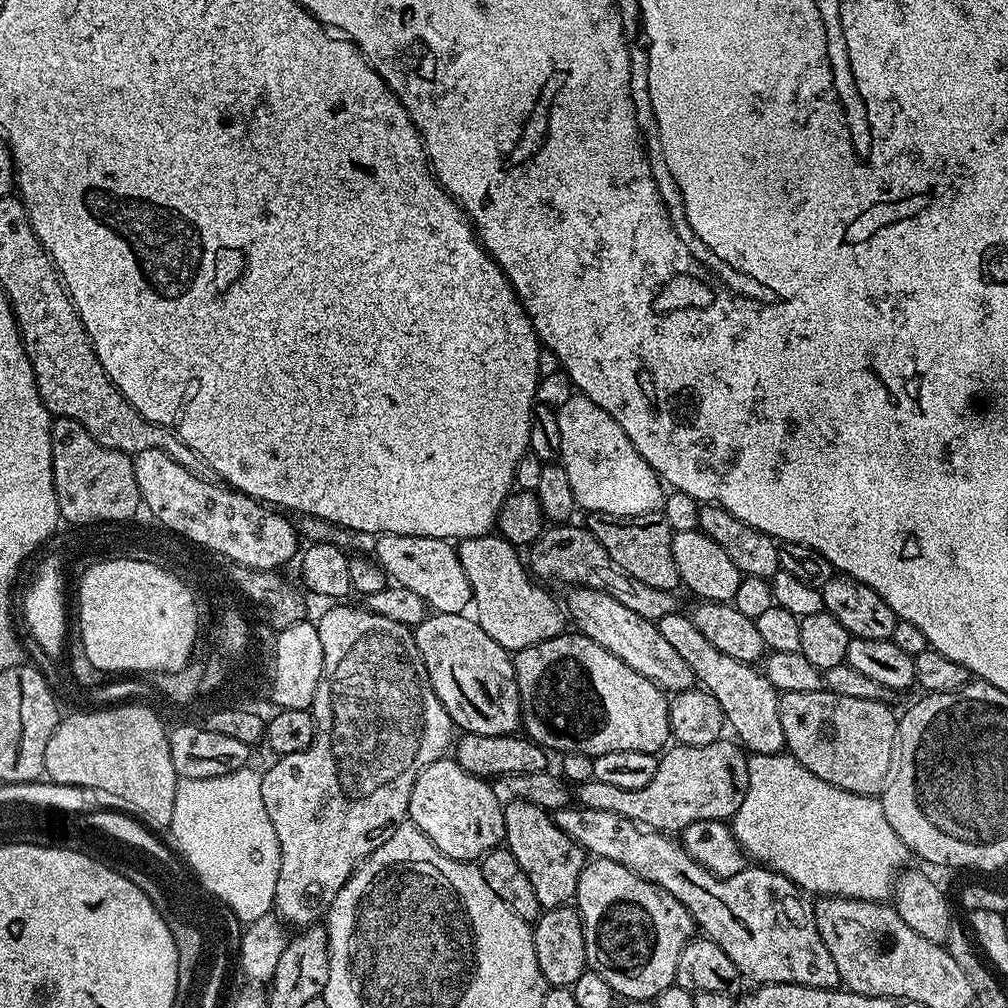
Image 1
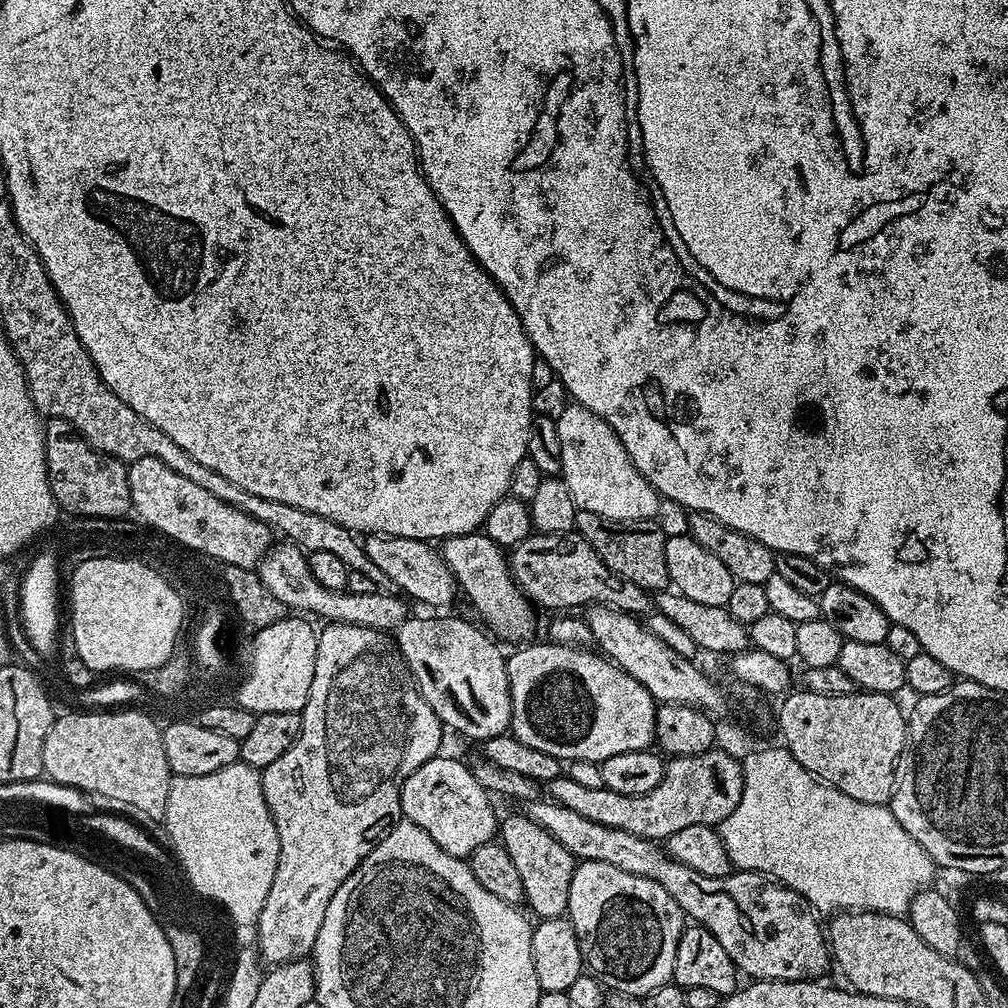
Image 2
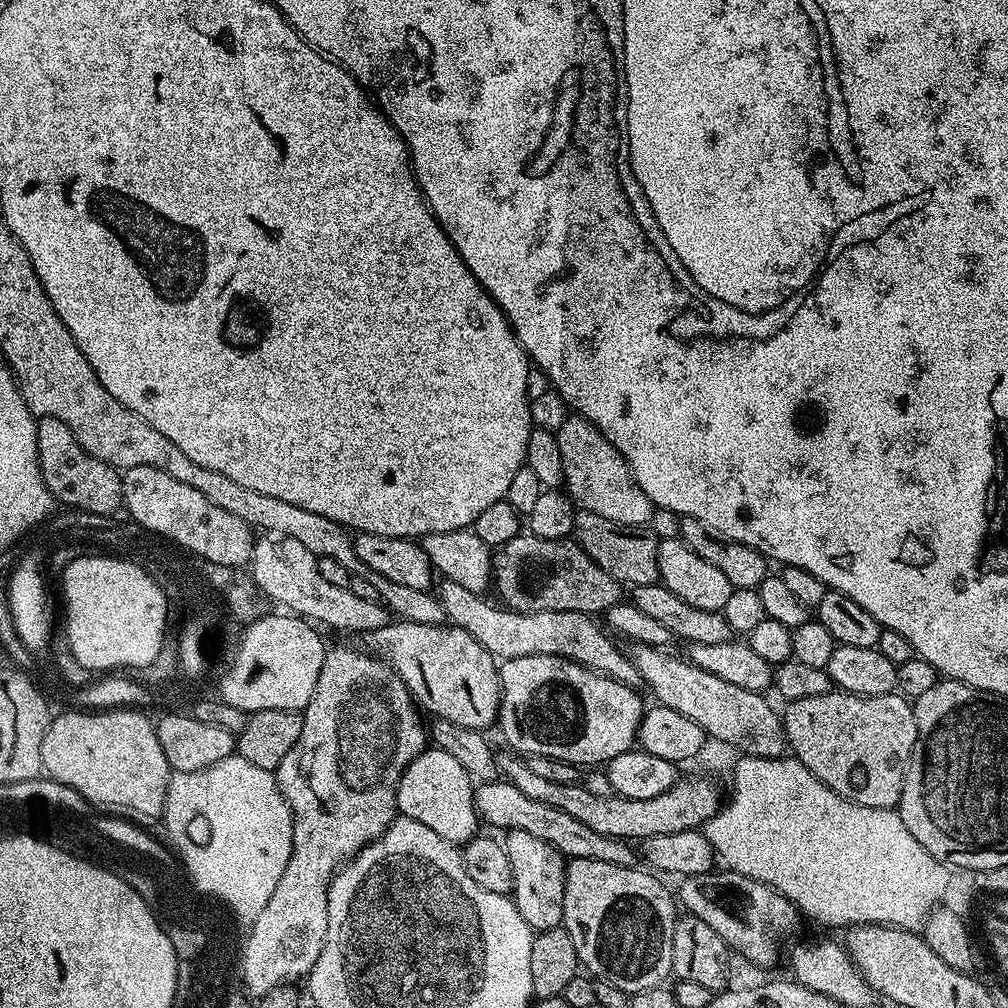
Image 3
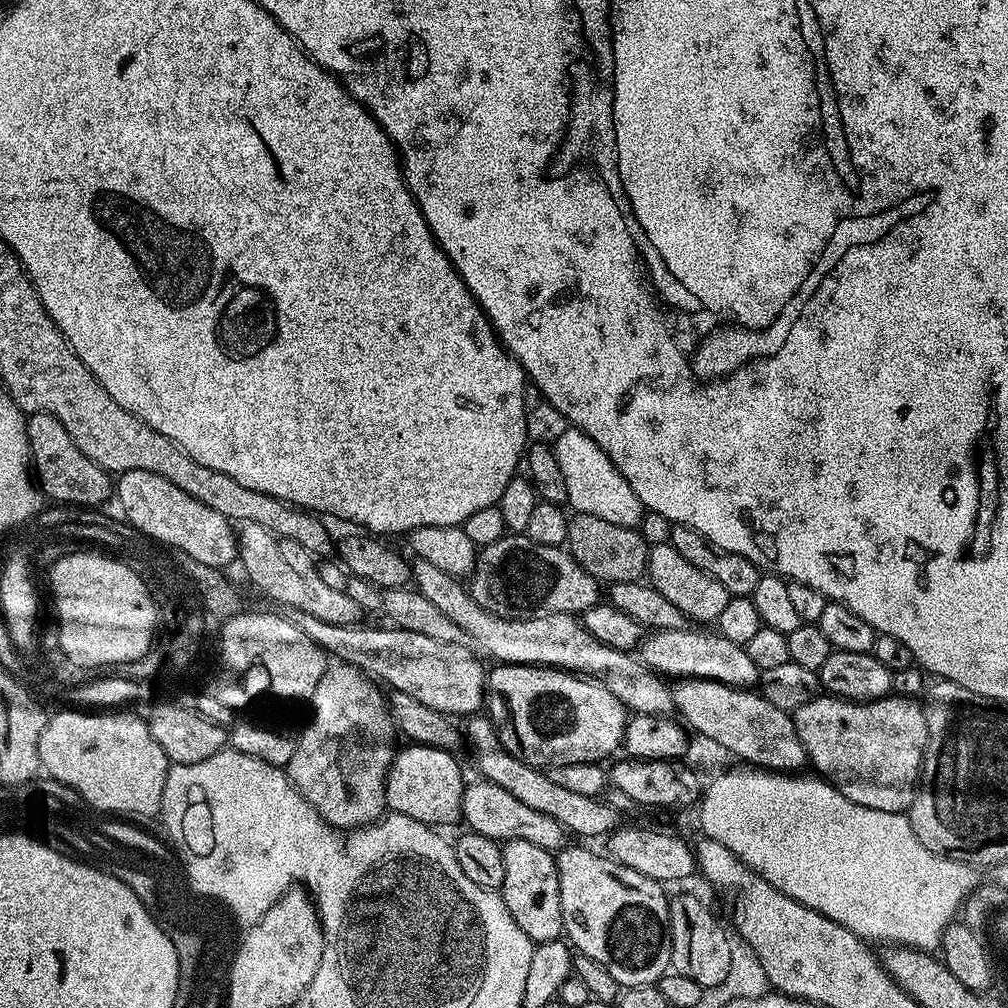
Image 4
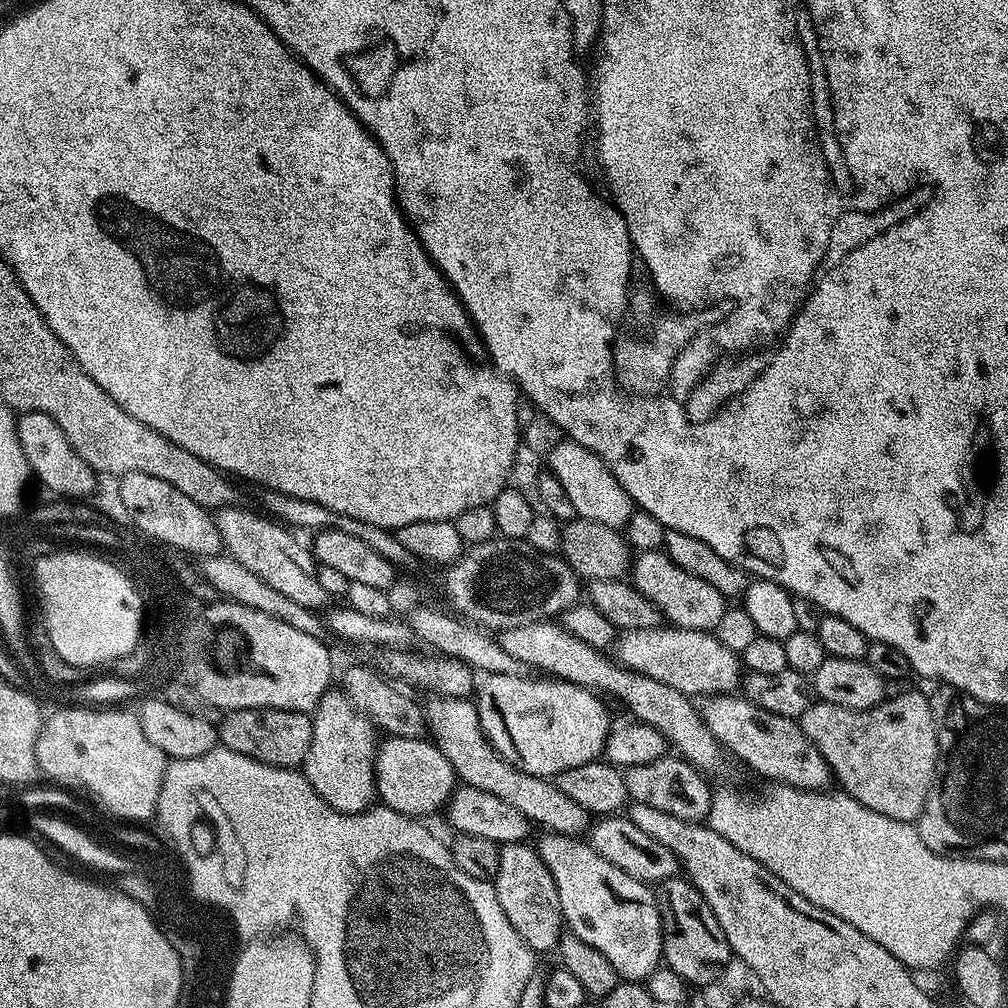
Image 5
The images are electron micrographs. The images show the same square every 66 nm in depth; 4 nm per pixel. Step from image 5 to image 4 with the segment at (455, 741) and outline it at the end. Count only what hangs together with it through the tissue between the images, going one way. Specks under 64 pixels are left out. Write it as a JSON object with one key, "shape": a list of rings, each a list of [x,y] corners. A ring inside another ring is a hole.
{"shape":[[[473,714],[467,717],[466,724],[468,724],[466,740],[467,743],[468,740],[472,743],[472,756],[476,759],[477,770],[480,771],[477,773],[483,779],[494,782],[494,786],[502,786],[502,790],[510,790],[510,794],[514,794],[514,798],[518,798],[518,802],[522,802],[525,806],[539,810],[542,814],[550,814],[550,818],[554,818],[554,822],[561,824],[573,837],[600,836],[600,838],[604,838],[615,828],[621,827],[622,814],[611,803],[603,804],[603,799],[595,796],[574,794],[574,790],[566,790],[566,786],[558,786],[558,782],[554,782],[554,778],[550,778],[547,771],[538,769],[533,764],[528,764],[526,761],[518,759],[514,754],[510,754],[510,750],[506,750],[506,746],[502,746],[500,736],[496,733],[495,723],[487,715]]]}

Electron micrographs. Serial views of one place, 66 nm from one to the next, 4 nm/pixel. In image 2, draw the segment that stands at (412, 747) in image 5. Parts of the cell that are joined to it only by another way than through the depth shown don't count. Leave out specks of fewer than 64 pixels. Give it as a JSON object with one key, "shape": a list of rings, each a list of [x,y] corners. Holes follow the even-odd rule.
{"shape":[[[438,754],[430,762],[422,762],[400,791],[403,819],[422,826],[442,850],[451,856],[467,858],[478,846],[494,839],[498,832],[498,815],[492,809],[493,797],[481,786],[478,778],[468,769],[462,759],[451,760]]]}

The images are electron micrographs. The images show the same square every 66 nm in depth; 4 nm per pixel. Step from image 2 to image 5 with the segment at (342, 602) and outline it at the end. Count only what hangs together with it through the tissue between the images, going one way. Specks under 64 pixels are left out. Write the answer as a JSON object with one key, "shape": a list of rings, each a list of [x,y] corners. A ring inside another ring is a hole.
{"shape":[[[240,507],[222,508],[215,513],[216,529],[220,534],[223,551],[242,562],[246,570],[258,574],[258,578],[262,578],[266,586],[274,586],[274,590],[279,590],[280,593],[286,594],[286,598],[298,602],[298,606],[313,610],[323,609],[329,603],[330,597],[326,590],[322,590],[322,582],[318,582],[318,565],[309,545],[300,544],[299,538],[296,537],[299,535],[295,531],[289,530],[267,515]]]}

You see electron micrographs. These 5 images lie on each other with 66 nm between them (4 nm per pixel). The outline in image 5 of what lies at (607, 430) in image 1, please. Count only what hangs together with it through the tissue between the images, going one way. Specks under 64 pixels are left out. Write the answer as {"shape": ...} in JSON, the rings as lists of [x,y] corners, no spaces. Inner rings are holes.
{"shape":[[[563,439],[558,446],[548,453],[547,467],[565,489],[571,503],[574,505],[579,519],[602,522],[603,525],[620,530],[630,514],[636,510],[626,490],[613,476],[604,462],[590,450],[586,450],[580,443],[570,439]]]}

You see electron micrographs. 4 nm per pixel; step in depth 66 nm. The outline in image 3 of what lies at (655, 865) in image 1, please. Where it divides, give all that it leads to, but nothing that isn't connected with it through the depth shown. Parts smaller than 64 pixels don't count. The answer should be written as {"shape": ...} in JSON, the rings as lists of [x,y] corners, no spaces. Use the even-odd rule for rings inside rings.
{"shape":[[[506,779],[477,783],[474,791],[476,815],[485,825],[493,824],[496,828],[504,828],[503,830],[526,830],[526,834],[534,834],[534,838],[542,838],[542,842],[550,842],[550,846],[554,846],[554,850],[558,850],[566,858],[590,858],[598,862],[617,864],[623,868],[633,867],[637,863],[638,856],[631,843],[615,840],[606,834],[598,834],[597,831],[590,830],[590,826],[578,822],[578,818],[566,814],[564,810],[546,806],[546,802],[538,802],[534,798],[526,798],[526,794],[518,790],[518,786]],[[727,870],[718,872],[706,876],[686,876],[679,881],[680,896],[678,892],[678,900],[683,911],[687,915],[702,918],[702,922],[706,922],[706,926],[710,926],[710,930],[714,930],[714,934],[718,934],[718,938],[722,938],[722,942],[726,942],[735,955],[737,952],[738,955],[745,956],[750,963],[757,964],[760,968],[768,968],[771,964],[778,963],[780,943],[787,936],[794,935],[796,927],[799,926],[800,920],[802,921],[801,913],[796,905],[768,884],[751,880],[749,876],[743,876],[737,872]]]}

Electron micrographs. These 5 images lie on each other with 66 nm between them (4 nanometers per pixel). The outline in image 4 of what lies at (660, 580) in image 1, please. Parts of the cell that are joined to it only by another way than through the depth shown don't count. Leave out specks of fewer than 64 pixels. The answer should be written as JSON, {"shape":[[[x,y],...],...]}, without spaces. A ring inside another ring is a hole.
{"shape":[[[577,512],[569,519],[566,547],[578,566],[582,566],[582,570],[609,585],[639,580],[648,571],[650,545],[644,541],[644,535],[635,527],[614,525],[590,513]]]}

